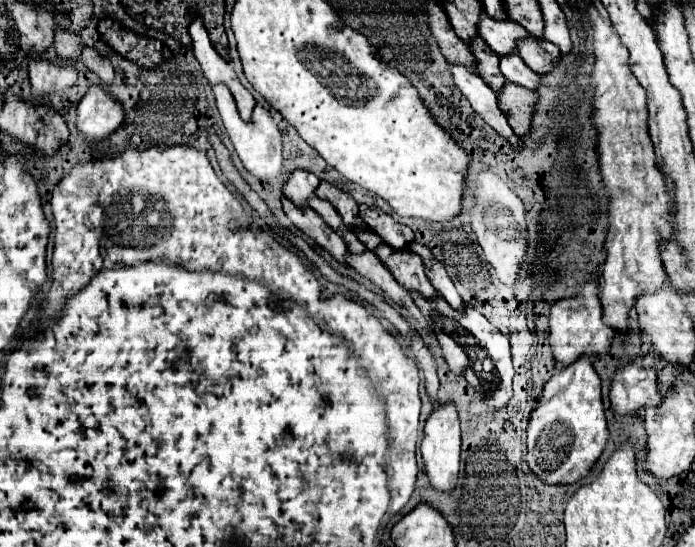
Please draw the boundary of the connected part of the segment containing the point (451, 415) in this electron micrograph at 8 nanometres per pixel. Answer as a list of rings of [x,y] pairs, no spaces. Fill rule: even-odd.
[[[452,402],[440,404],[428,416],[420,452],[422,452],[422,460],[426,464],[426,474],[430,478],[430,484],[440,492],[450,492],[456,486],[458,462],[460,462],[460,422],[458,422],[456,406]]]

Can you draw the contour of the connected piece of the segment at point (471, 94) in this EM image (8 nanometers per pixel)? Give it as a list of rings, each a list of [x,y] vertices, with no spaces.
[[[450,66],[452,76],[454,76],[454,84],[462,90],[462,94],[470,100],[472,108],[482,116],[482,120],[492,126],[504,140],[508,140],[512,146],[520,146],[520,138],[512,132],[506,114],[502,114],[500,106],[498,106],[498,96],[496,92],[486,86],[486,82],[482,82],[482,78],[478,74],[474,74],[472,70],[468,70],[466,66]]]

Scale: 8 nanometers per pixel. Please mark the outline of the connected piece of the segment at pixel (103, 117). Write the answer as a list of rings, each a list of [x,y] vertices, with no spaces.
[[[90,86],[78,104],[76,126],[86,138],[106,138],[124,120],[122,104],[102,86]]]

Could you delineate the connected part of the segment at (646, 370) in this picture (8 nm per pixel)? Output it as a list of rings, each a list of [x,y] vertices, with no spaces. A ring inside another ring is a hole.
[[[648,354],[614,374],[610,402],[620,416],[632,416],[644,406],[660,404],[662,396],[658,394],[658,376],[656,370],[650,370],[652,366],[654,354]]]

